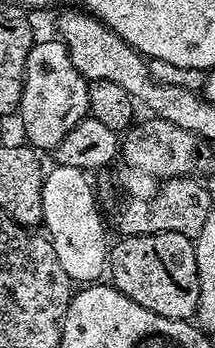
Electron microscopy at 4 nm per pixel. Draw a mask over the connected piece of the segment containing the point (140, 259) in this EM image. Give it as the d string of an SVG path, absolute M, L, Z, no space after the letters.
M175 231L162 233L144 233L134 237L122 236L118 245L114 244L109 251L107 273L113 288L127 295L139 307L147 307L155 315L163 315L167 319L189 321L197 312L199 303L199 276L195 263L195 245L190 238L179 235Z

